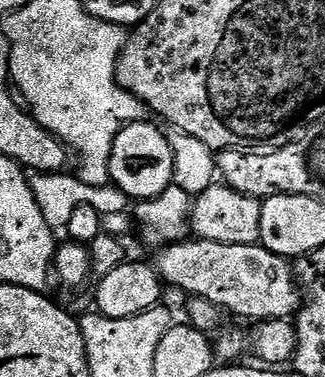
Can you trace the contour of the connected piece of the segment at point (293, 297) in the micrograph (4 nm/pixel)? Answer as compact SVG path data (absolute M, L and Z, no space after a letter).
M186 238L181 242L167 244L157 253L156 271L167 285L187 292L187 297L206 299L223 313L243 316L246 320L285 320L293 317L304 303L300 285L294 275L291 261L263 248L258 242L214 242L197 238Z

